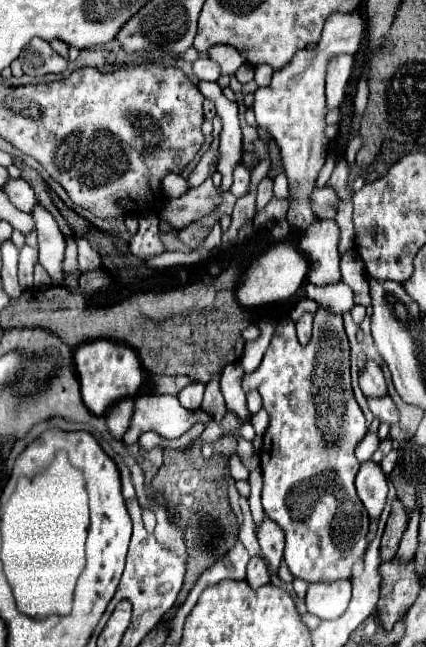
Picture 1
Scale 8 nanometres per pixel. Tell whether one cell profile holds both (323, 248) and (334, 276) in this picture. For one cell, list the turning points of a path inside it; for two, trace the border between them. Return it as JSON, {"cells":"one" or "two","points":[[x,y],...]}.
{"cells":"one","points":[[326,262]]}

